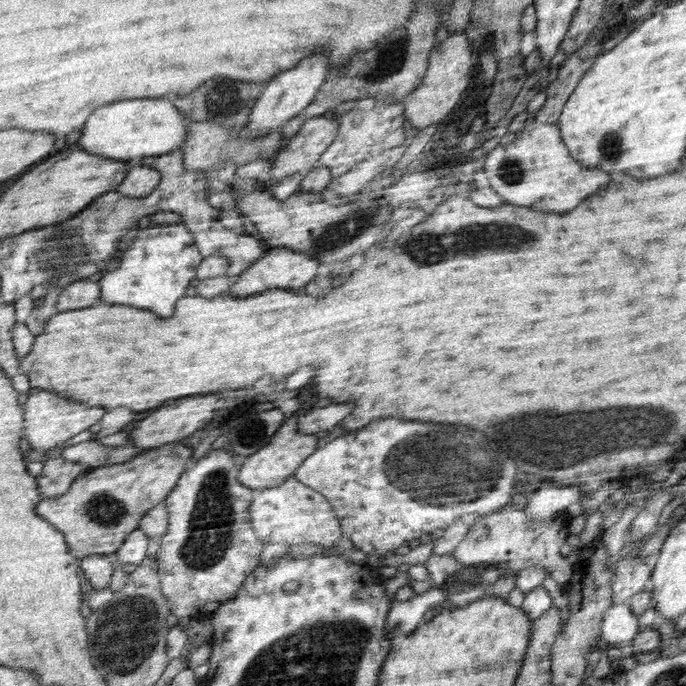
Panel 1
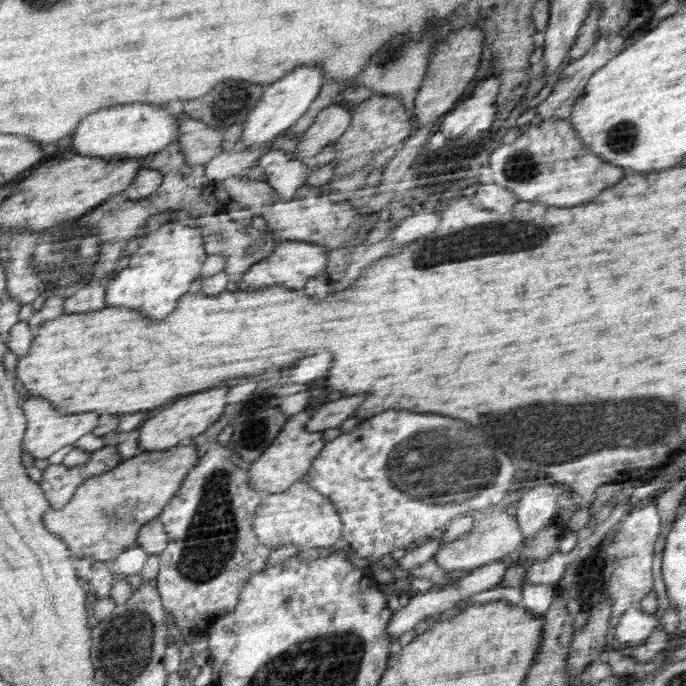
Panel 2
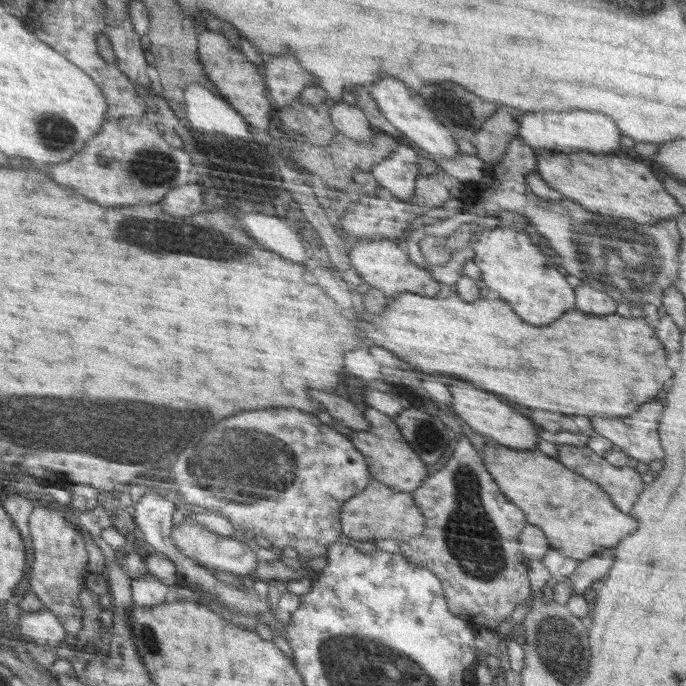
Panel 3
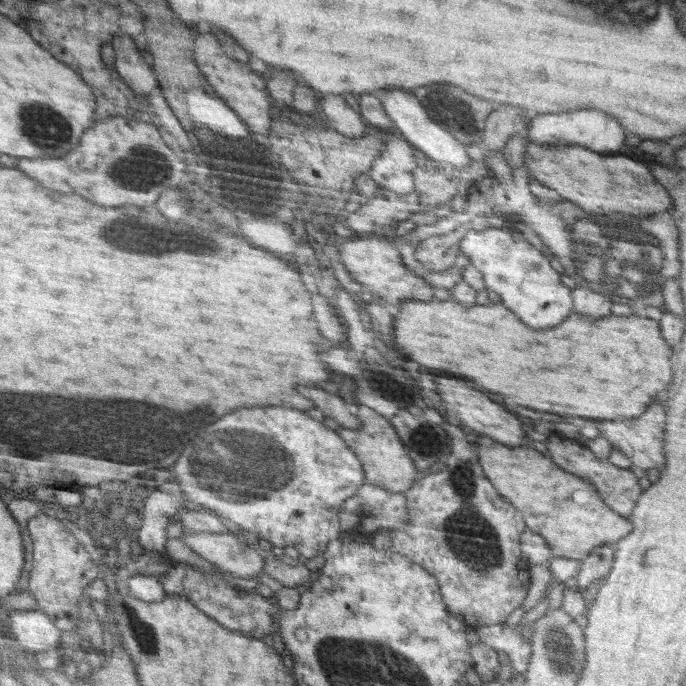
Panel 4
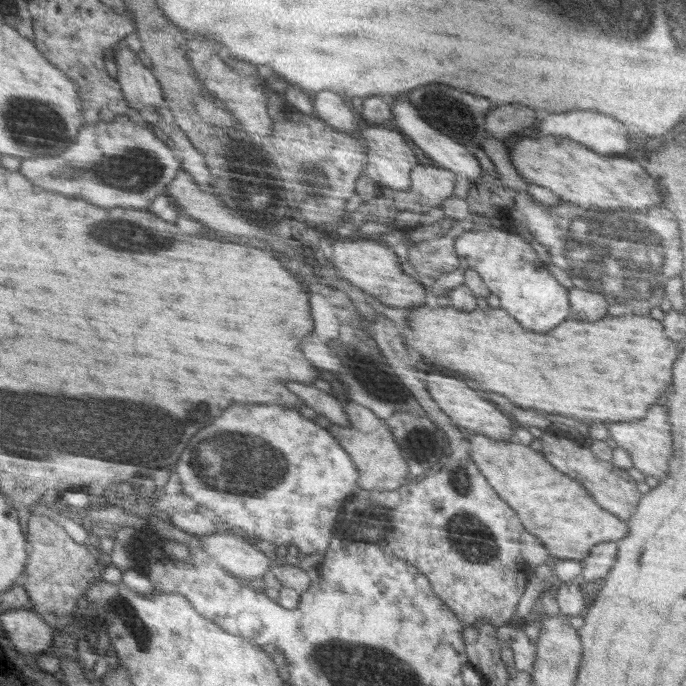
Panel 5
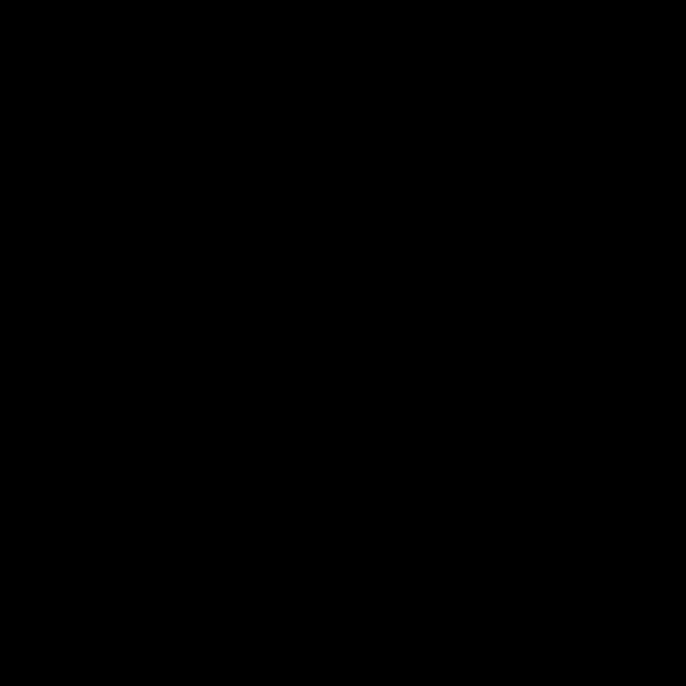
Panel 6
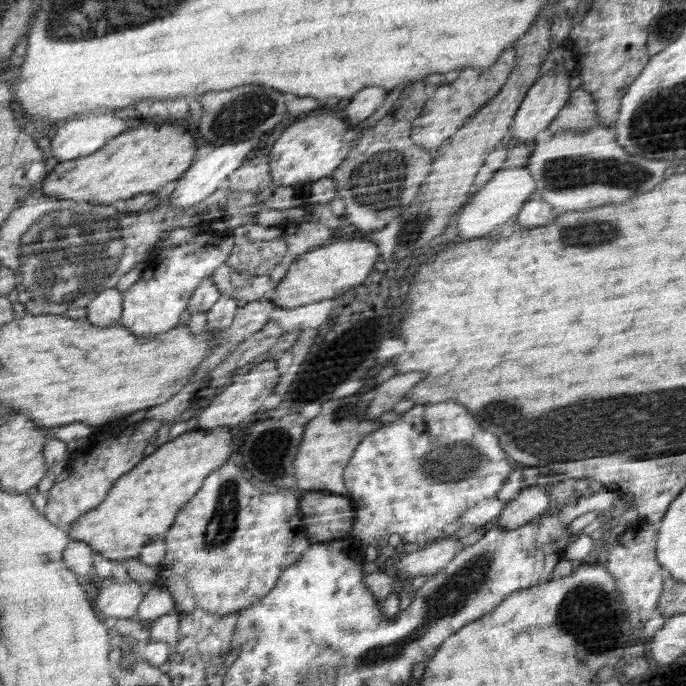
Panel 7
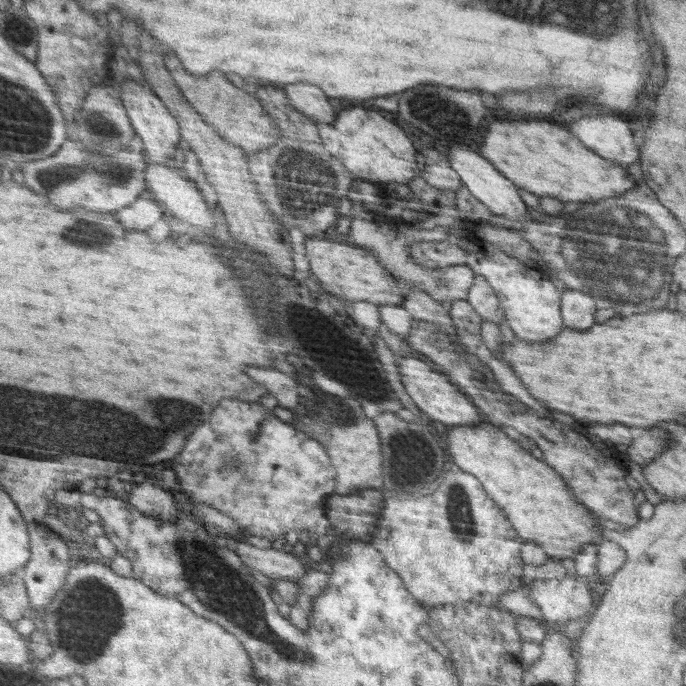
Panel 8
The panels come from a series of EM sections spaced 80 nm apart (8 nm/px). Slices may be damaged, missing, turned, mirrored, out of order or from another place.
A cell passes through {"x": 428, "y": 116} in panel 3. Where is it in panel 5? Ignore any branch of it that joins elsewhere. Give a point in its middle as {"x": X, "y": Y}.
{"x": 446, "y": 151}

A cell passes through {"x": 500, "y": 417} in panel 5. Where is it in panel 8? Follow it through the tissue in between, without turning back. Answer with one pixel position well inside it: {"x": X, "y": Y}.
{"x": 429, "y": 390}

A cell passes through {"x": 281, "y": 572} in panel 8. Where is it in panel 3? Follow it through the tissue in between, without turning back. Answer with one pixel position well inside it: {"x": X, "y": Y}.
{"x": 229, "y": 554}

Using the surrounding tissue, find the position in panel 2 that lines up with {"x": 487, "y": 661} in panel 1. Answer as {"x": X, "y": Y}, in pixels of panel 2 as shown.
{"x": 485, "y": 664}

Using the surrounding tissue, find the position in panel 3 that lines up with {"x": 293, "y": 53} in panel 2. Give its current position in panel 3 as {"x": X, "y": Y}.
{"x": 392, "y": 53}

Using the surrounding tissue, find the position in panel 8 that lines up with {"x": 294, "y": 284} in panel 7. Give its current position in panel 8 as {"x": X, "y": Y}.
{"x": 391, "y": 284}

